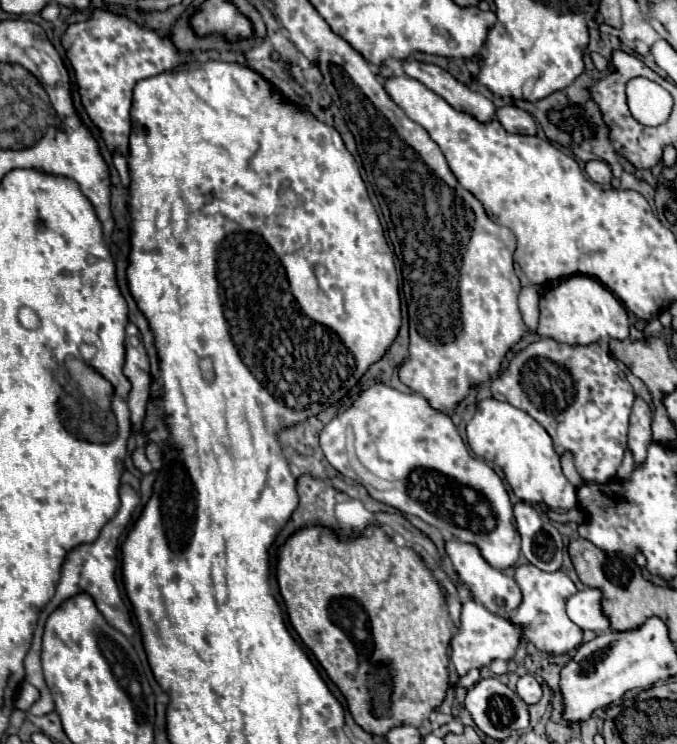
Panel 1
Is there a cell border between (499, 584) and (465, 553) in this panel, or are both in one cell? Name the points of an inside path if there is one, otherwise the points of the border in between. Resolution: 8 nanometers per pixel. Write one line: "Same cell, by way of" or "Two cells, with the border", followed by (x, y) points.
Same cell, by way of (481, 570)

